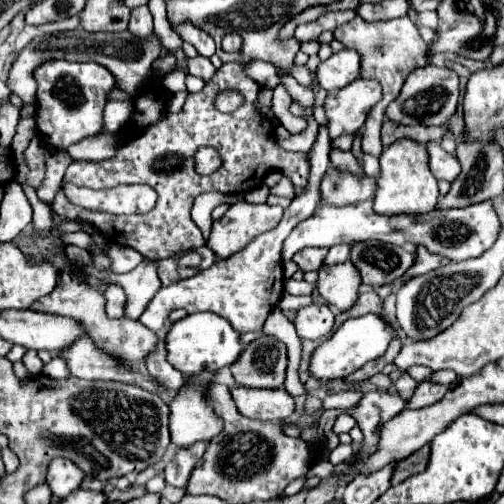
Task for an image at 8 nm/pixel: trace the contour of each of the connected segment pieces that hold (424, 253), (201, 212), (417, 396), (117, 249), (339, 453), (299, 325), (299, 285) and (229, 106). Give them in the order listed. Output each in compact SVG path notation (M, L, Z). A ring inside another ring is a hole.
M418 247L418 249L416 249L416 261L414 261L414 265L406 271L406 275L402 277L402 283L406 283L406 281L412 279L412 277L426 275L426 273L430 273L430 271L442 267L442 265L448 265L448 263L450 263L448 257L440 257L440 255L436 255L436 253L430 253L430 251L424 249L424 247Z
M206 193L206 195L200 195L196 201L194 201L194 207L192 207L192 219L194 223L198 225L198 229L202 231L204 239L210 235L210 227L212 227L212 209L220 203L236 203L240 201L242 195L220 195L220 193Z
M420 383L406 407L420 409L420 407L434 405L436 401L440 401L446 395L446 391L448 391L448 387L440 385L440 383Z
M110 245L106 251L106 257L110 259L110 265L114 265L114 273L128 273L134 269L142 257L130 247L120 247L120 245Z
M338 445L332 453L330 453L330 461L338 467L342 465L346 459L352 457L352 445Z
M312 303L298 309L292 323L302 339L322 339L332 333L334 313L328 309L328 305Z
M290 279L286 283L286 291L290 295L310 295L312 289L314 289L314 283L306 283L306 281L294 281L294 279Z
M226 89L226 91L220 91L214 99L214 107L220 111L220 113L232 113L236 111L240 105L244 103L244 97L236 91L236 89Z

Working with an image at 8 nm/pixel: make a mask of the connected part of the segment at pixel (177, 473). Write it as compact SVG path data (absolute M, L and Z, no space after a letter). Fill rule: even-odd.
M198 441L196 445L190 445L190 447L176 449L176 455L168 461L168 465L164 469L166 483L184 489L194 465L202 459L204 451L206 451L206 443L204 441Z

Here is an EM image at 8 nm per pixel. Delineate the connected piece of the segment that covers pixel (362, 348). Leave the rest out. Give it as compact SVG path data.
M374 313L356 317L356 319L348 319L346 323L342 323L342 325L332 333L332 337L328 337L328 339L312 353L308 373L312 375L312 379L318 379L318 381L344 379L344 377L348 377L350 373L354 373L356 369L360 369L364 363L382 357L384 351L386 351L386 347L388 347L388 343L392 341L392 333L394 333L394 329L392 329L388 323L384 323L384 321L380 319L380 315L374 315Z

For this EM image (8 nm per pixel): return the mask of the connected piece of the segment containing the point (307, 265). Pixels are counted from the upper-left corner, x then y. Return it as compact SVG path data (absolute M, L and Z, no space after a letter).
M306 247L300 253L296 253L292 259L300 267L300 271L316 271L326 259L328 249L316 249L316 247Z

